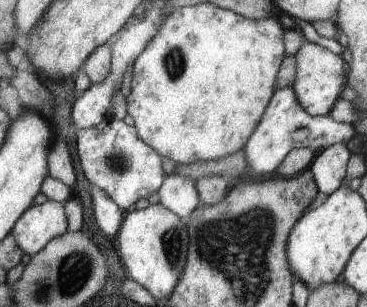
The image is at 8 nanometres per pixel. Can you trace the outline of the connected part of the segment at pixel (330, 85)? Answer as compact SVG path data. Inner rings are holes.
M306 41L302 44L295 54L297 61L297 78L293 83L297 92L297 98L301 106L309 112L311 116L325 116L336 105L342 89L344 89L344 59L340 54L333 53L320 45L314 45L313 42Z

